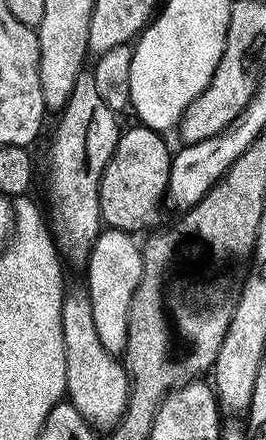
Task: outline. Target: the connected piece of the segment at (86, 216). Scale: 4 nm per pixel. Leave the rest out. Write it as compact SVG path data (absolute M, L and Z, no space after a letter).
M82 72L75 80L75 88L65 109L60 111L53 144L49 150L49 198L53 201L51 228L60 257L73 266L88 267L93 241L100 236L101 181L103 172L115 152L123 133L117 123L118 115L107 104L95 85L92 73Z

